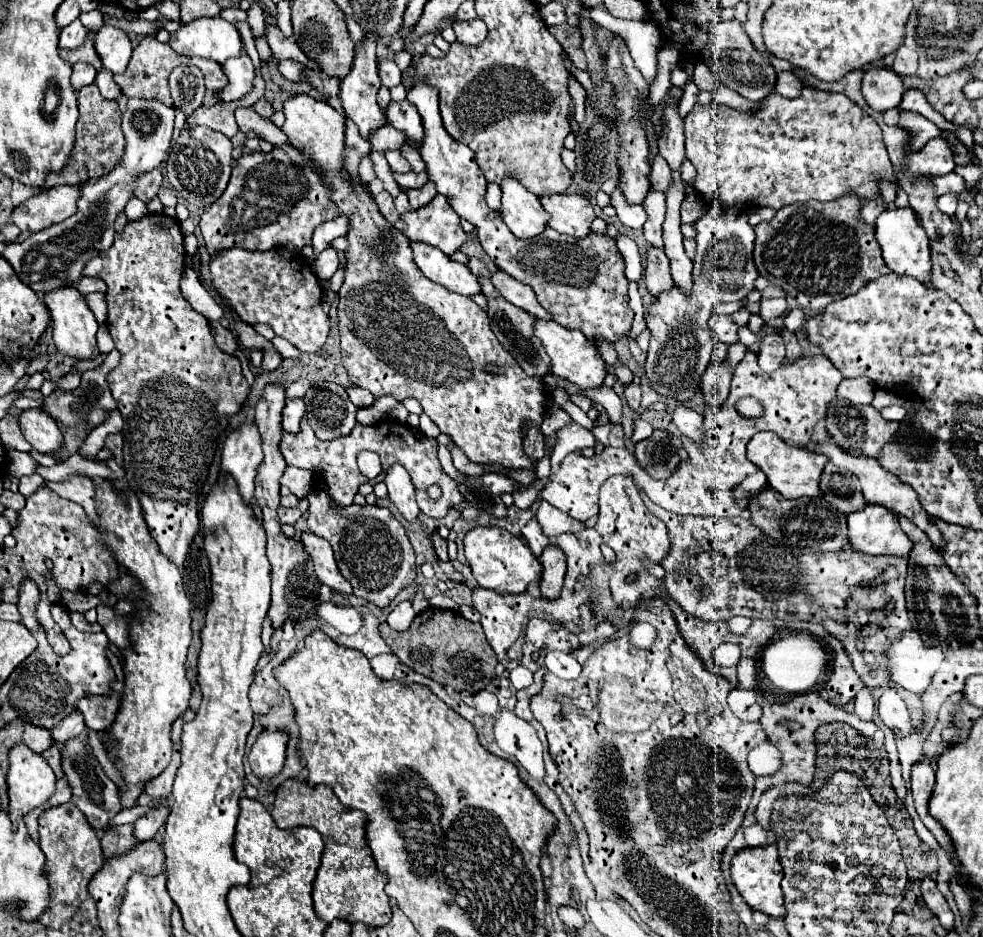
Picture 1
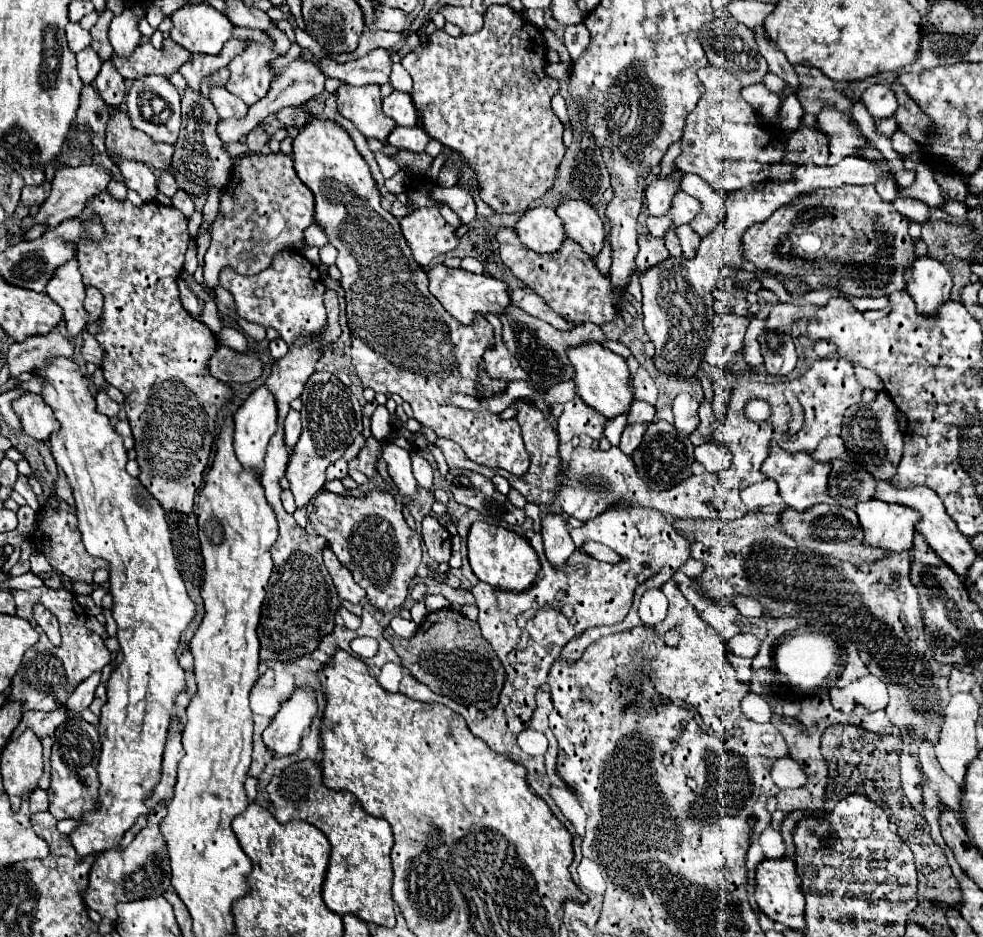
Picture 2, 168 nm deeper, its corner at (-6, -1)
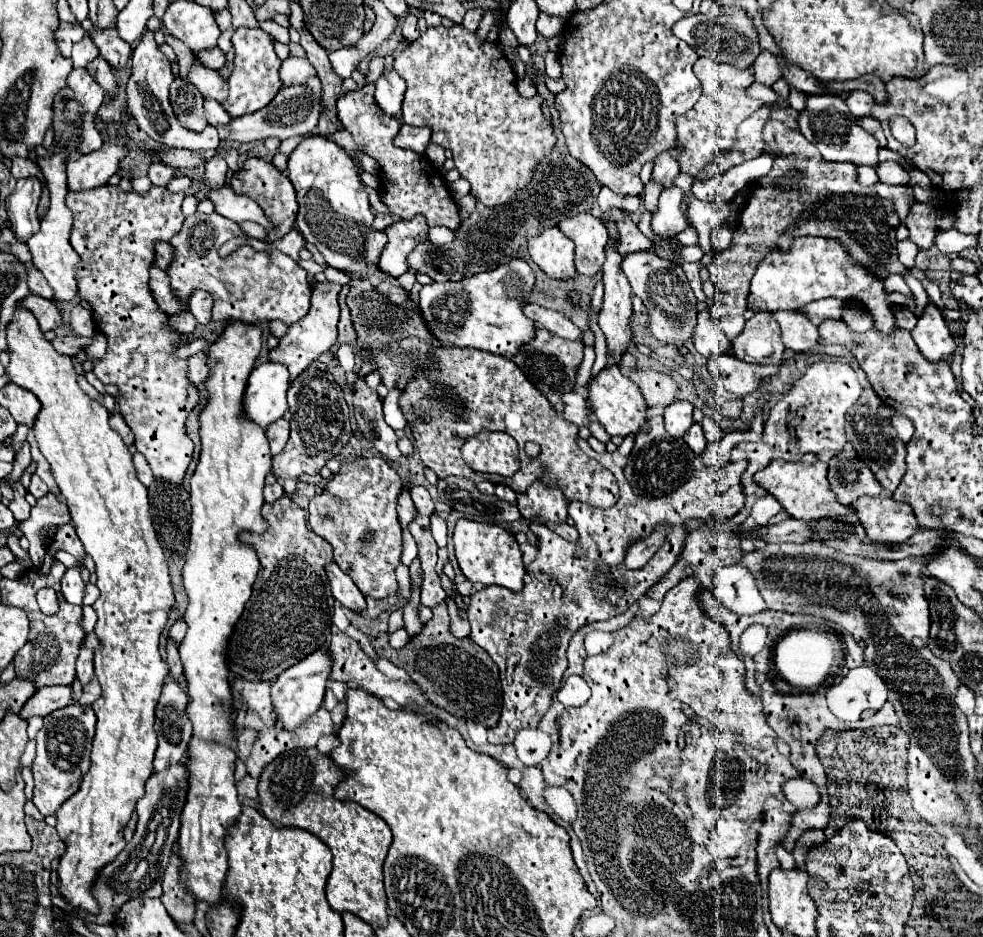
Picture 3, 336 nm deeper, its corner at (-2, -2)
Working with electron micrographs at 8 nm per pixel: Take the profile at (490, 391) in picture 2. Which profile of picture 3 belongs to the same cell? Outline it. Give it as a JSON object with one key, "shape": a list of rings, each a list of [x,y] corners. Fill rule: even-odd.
{"shape":[[[443,346],[439,350],[439,370],[431,370],[431,374],[423,374],[423,378],[415,378],[407,390],[399,396],[399,406],[413,430],[415,436],[415,448],[427,468],[431,468],[439,478],[447,478],[451,474],[461,478],[473,478],[473,470],[465,466],[461,458],[461,446],[467,436],[477,434],[481,430],[503,430],[511,434],[517,440],[519,446],[519,458],[521,458],[521,470],[511,478],[499,478],[497,474],[485,474],[487,480],[495,484],[507,484],[517,494],[525,492],[533,482],[543,482],[547,488],[559,488],[563,496],[571,500],[579,500],[597,508],[611,508],[619,500],[619,488],[615,476],[603,468],[599,462],[587,458],[579,446],[577,446],[577,426],[563,420],[547,402],[547,398],[527,382],[527,378],[521,374],[521,370],[513,364],[513,360],[497,354],[487,354],[475,348],[449,348]],[[535,442],[539,444],[541,452],[531,458],[525,454],[525,444]]]}

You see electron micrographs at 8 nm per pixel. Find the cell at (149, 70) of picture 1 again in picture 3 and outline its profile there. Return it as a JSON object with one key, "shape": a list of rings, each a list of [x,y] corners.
{"shape":[[[111,28],[111,30],[95,30],[91,32],[91,40],[97,44],[101,56],[115,68],[115,70],[121,70],[127,66],[127,62],[131,60],[131,44],[123,42],[119,36],[117,36],[117,30]]]}

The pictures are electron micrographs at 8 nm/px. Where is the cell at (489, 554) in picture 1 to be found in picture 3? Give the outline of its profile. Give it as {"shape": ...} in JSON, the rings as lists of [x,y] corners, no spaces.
{"shape":[[[459,520],[453,530],[453,544],[455,544],[455,556],[459,560],[461,572],[467,576],[469,582],[485,584],[485,586],[495,584],[495,586],[509,588],[513,592],[523,590],[523,576],[525,576],[523,554],[511,532],[503,530],[497,524]]]}

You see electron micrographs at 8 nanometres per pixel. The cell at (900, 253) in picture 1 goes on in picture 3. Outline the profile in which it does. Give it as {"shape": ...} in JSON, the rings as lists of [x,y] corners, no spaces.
{"shape":[[[929,302],[921,314],[917,316],[917,326],[913,328],[913,340],[919,346],[921,354],[925,354],[927,360],[943,360],[951,358],[955,352],[955,342],[951,338],[951,332],[939,312],[939,308]]]}

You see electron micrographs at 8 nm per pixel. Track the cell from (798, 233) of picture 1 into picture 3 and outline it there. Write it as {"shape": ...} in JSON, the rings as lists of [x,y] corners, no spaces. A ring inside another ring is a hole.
{"shape":[[[779,120],[767,122],[765,140],[765,152],[777,152],[779,158],[771,172],[755,182],[757,190],[751,192],[751,202],[743,208],[731,246],[717,254],[707,266],[709,279],[717,290],[717,296],[721,296],[717,298],[717,304],[721,304],[729,314],[741,316],[747,308],[751,278],[759,262],[773,248],[779,252],[789,250],[791,242],[801,236],[837,238],[849,258],[879,280],[885,280],[891,274],[907,274],[907,268],[897,258],[895,232],[899,228],[899,216],[891,202],[883,200],[873,188],[857,184],[853,164],[823,160],[811,142],[807,142],[799,132],[789,130]],[[791,168],[799,168],[803,178],[793,182],[788,193],[775,190],[777,178]],[[823,176],[827,178],[823,180]]]}

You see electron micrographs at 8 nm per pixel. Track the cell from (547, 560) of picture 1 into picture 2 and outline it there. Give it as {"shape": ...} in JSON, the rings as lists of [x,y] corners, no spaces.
{"shape":[[[543,513],[541,527],[543,527],[541,535],[545,541],[545,555],[555,567],[561,567],[575,549],[567,531],[567,523],[559,513]]]}

